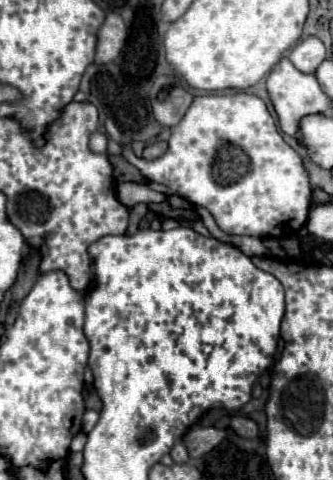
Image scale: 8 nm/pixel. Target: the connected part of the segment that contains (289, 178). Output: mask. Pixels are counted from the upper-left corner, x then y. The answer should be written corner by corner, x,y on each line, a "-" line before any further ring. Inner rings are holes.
253,94
197,96
185,112
183,120
173,126
167,152
155,160
135,156
129,144
121,144
121,150
125,160
137,166
149,180
165,184
175,194
209,210
219,228
227,234
257,238
287,236
303,228
307,222
311,196
309,174
303,168
301,156
277,132
275,120
271,118
265,102

